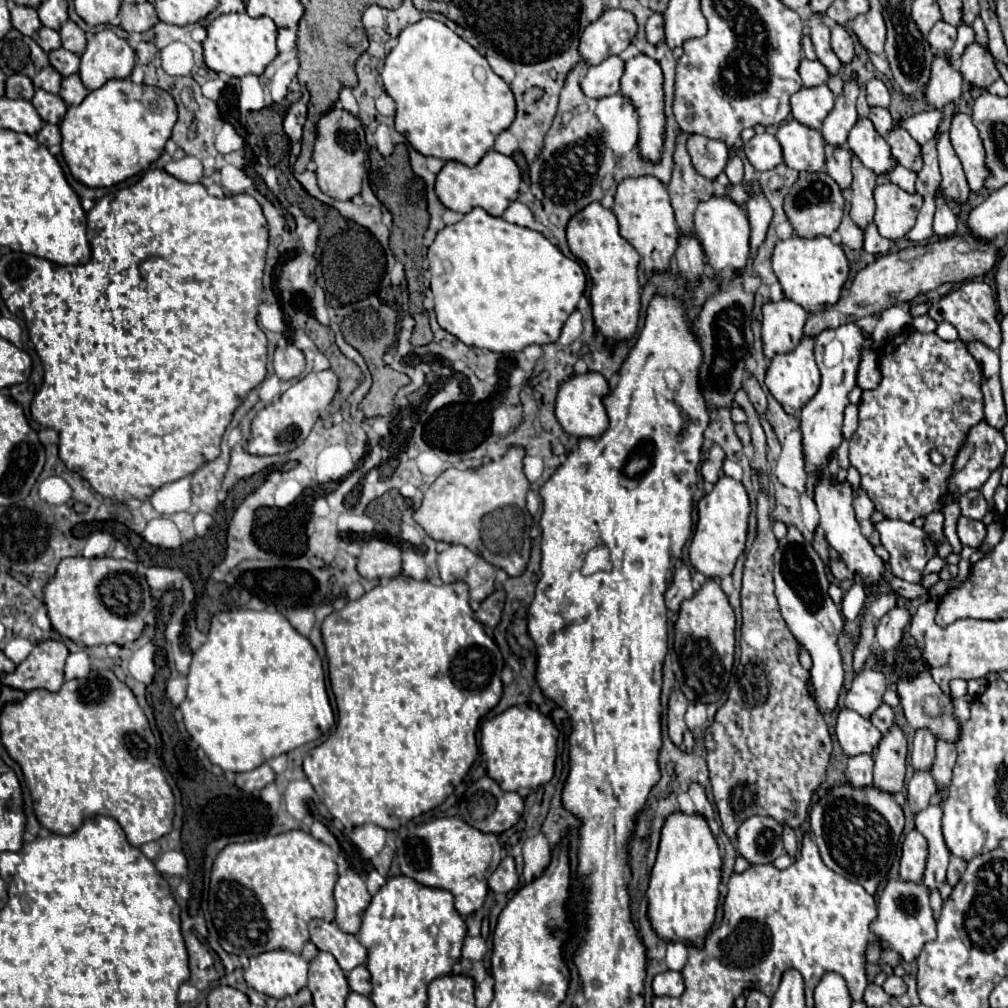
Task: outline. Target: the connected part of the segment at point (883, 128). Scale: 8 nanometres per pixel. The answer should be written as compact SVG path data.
M872 108L868 118L872 120L874 128L876 128L882 136L886 136L886 134L890 132L890 128L892 128L892 116L890 116L888 108Z

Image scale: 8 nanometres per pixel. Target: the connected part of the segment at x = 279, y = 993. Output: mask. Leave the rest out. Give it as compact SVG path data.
M274 950L250 958L244 980L256 992L272 998L286 998L306 986L308 962L292 952Z

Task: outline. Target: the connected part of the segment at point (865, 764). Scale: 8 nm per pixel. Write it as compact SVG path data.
M872 754L850 756L848 768L846 768L846 778L852 786L870 786L872 784L872 768L874 768Z

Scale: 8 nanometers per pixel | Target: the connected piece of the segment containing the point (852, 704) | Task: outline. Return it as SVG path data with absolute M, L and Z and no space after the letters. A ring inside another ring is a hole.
M864 668L854 676L852 688L846 694L846 708L856 710L864 718L870 718L870 714L882 704L882 694L886 692L886 678L880 670Z

